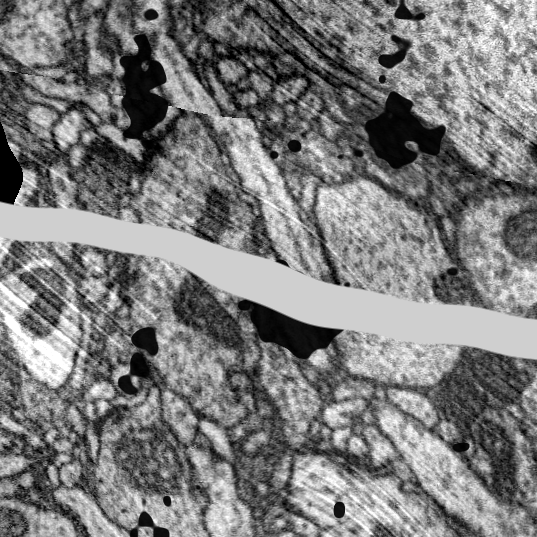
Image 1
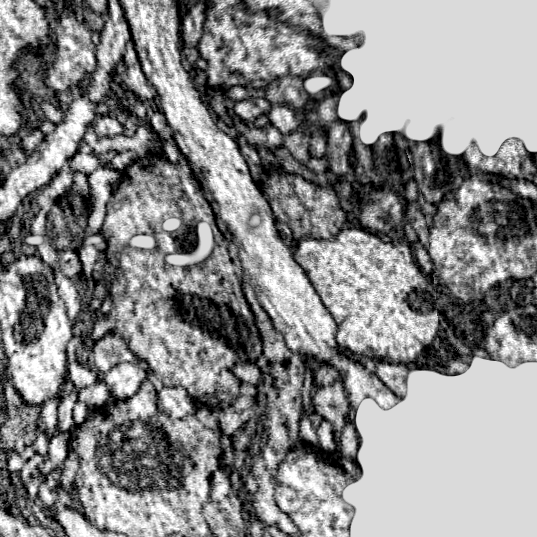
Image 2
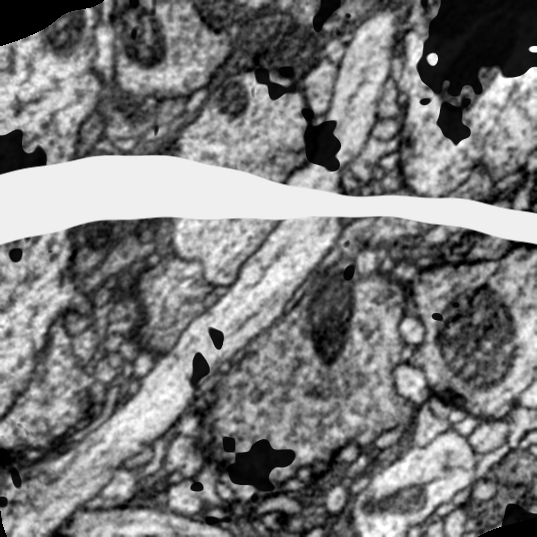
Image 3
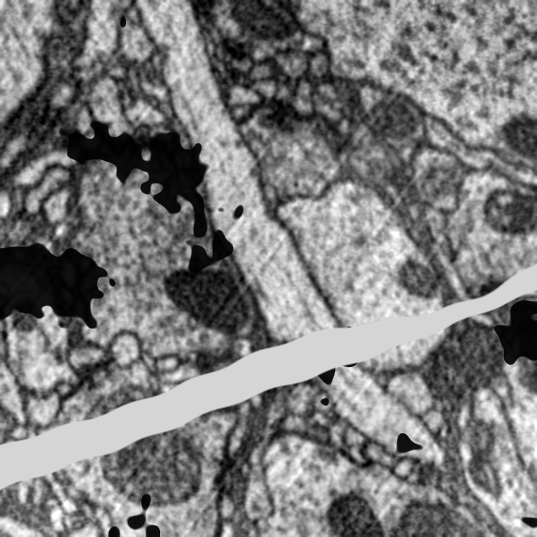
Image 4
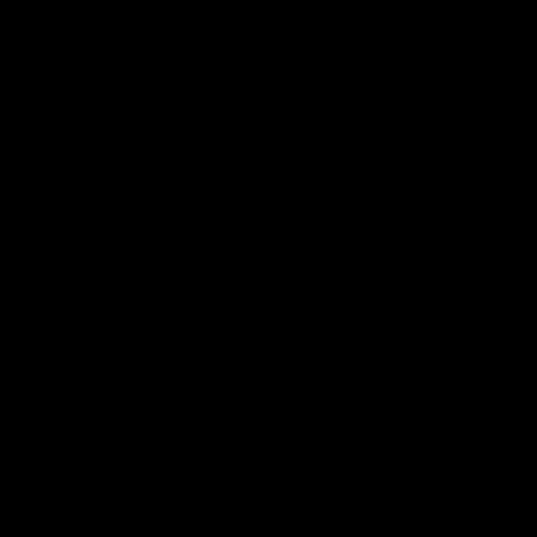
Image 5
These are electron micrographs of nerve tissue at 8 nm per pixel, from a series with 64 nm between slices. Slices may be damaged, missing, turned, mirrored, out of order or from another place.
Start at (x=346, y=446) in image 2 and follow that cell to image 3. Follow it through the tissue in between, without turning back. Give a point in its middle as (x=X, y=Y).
(x=383, y=128)

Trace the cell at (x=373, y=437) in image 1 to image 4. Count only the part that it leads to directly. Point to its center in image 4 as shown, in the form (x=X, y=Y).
(x=375, y=453)

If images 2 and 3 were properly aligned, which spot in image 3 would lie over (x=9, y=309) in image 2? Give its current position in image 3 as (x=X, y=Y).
(x=395, y=530)

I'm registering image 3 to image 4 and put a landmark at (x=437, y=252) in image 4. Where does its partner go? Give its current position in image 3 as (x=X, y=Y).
(x=202, y=91)

